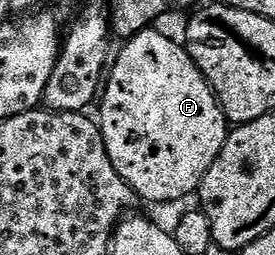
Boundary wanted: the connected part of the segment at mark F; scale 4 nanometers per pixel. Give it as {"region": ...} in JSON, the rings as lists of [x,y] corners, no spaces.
{"region":[[[154,31],[138,32],[136,35],[129,37],[123,43],[126,45],[119,50],[118,57],[115,60],[113,57],[112,63],[108,68],[108,75],[104,80],[104,87],[100,92],[100,105],[102,104],[100,127],[102,137],[104,138],[104,146],[108,146],[108,158],[112,158],[112,166],[116,166],[120,178],[124,178],[127,186],[134,191],[135,197],[142,199],[143,196],[144,199],[151,200],[154,204],[170,204],[173,200],[184,199],[185,196],[193,197],[198,189],[202,187],[204,174],[208,174],[212,162],[216,162],[216,158],[226,141],[228,121],[226,115],[222,112],[222,107],[218,104],[216,94],[210,89],[209,82],[207,82],[202,71],[196,66],[196,62],[192,62],[192,58],[187,54],[185,47],[179,41],[177,44],[172,37],[165,36],[162,32]]]}

